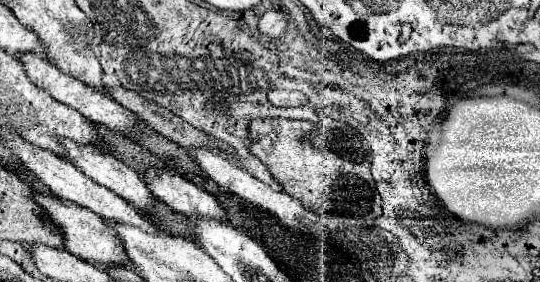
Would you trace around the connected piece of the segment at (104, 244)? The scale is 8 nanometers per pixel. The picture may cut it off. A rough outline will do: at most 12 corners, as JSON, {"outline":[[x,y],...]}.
{"outline":[[54,196],[34,200],[64,234],[68,252],[130,266],[98,214]]}

